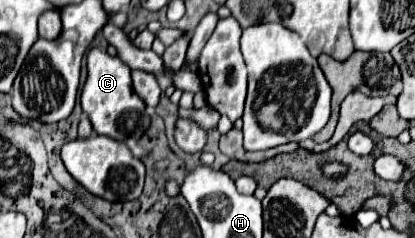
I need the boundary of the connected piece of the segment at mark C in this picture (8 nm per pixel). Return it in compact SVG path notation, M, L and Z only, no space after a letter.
M91 47L87 53L87 81L81 91L81 109L89 115L93 131L99 135L123 141L125 137L139 139L151 119L145 113L145 103L131 91L131 69L107 51Z

